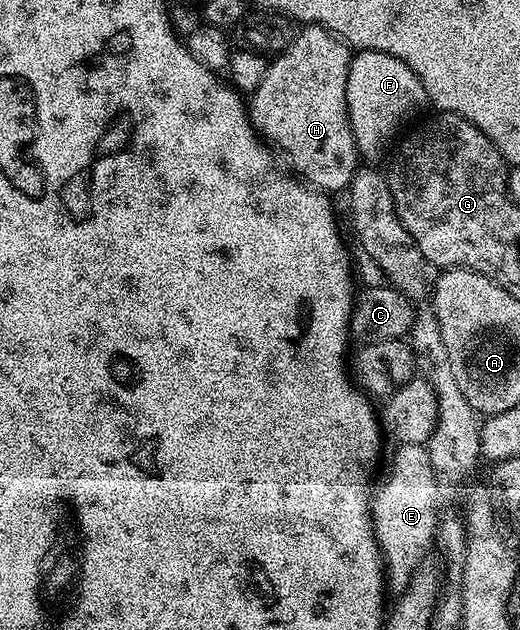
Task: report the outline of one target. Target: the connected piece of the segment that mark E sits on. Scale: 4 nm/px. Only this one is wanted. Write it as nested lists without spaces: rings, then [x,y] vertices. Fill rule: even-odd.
[[[403,444],[397,445],[395,447],[397,450],[392,454],[392,463],[388,466],[388,471],[384,474],[384,479],[377,481],[374,486],[374,493],[370,499],[370,509],[372,512],[372,527],[376,533],[376,543],[380,546],[380,556],[384,560],[384,565],[386,567],[386,582],[389,587],[392,586],[396,589],[396,592],[403,592],[406,587],[408,587],[408,581],[414,576],[414,572],[420,565],[425,561],[424,558],[428,554],[428,549],[433,549],[434,539],[436,536],[436,531],[438,529],[438,513],[436,514],[436,509],[440,506],[440,490],[442,494],[441,483],[436,481],[434,476],[434,467],[430,465],[430,456],[428,455],[427,445],[423,446],[405,446]]]

